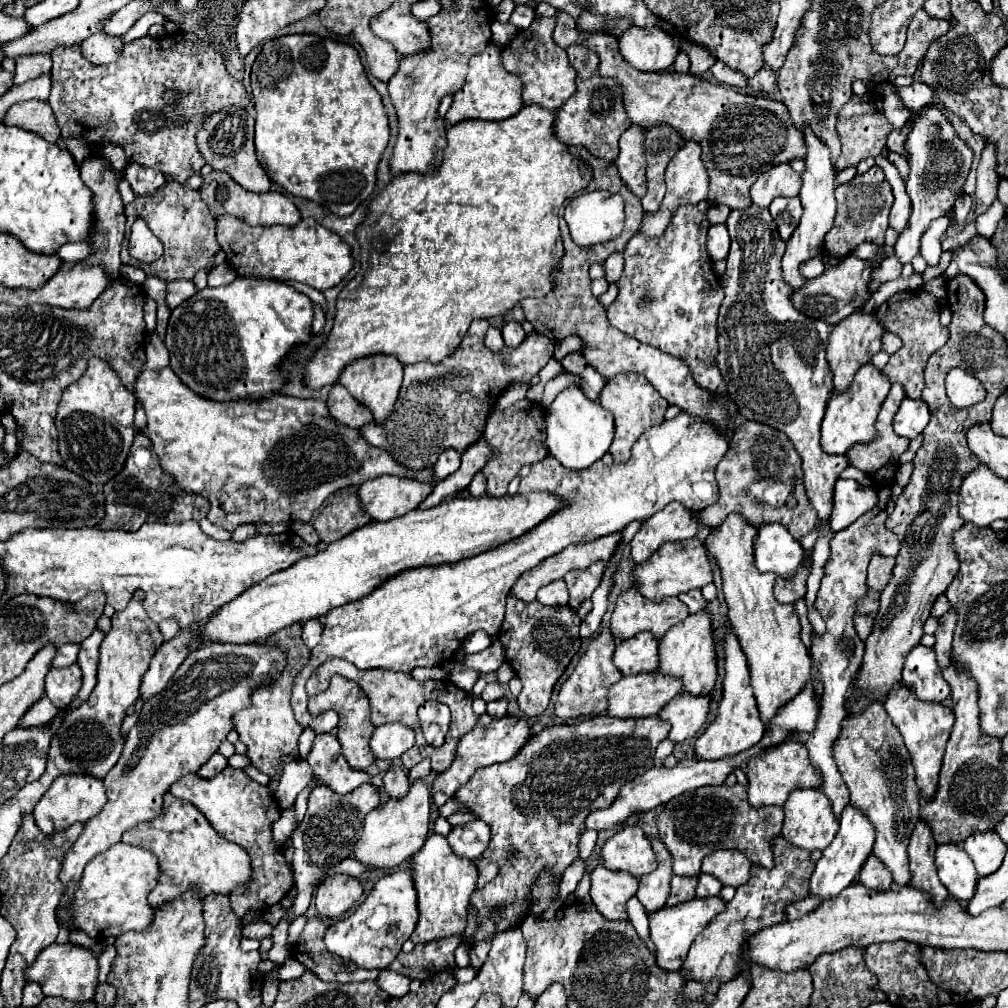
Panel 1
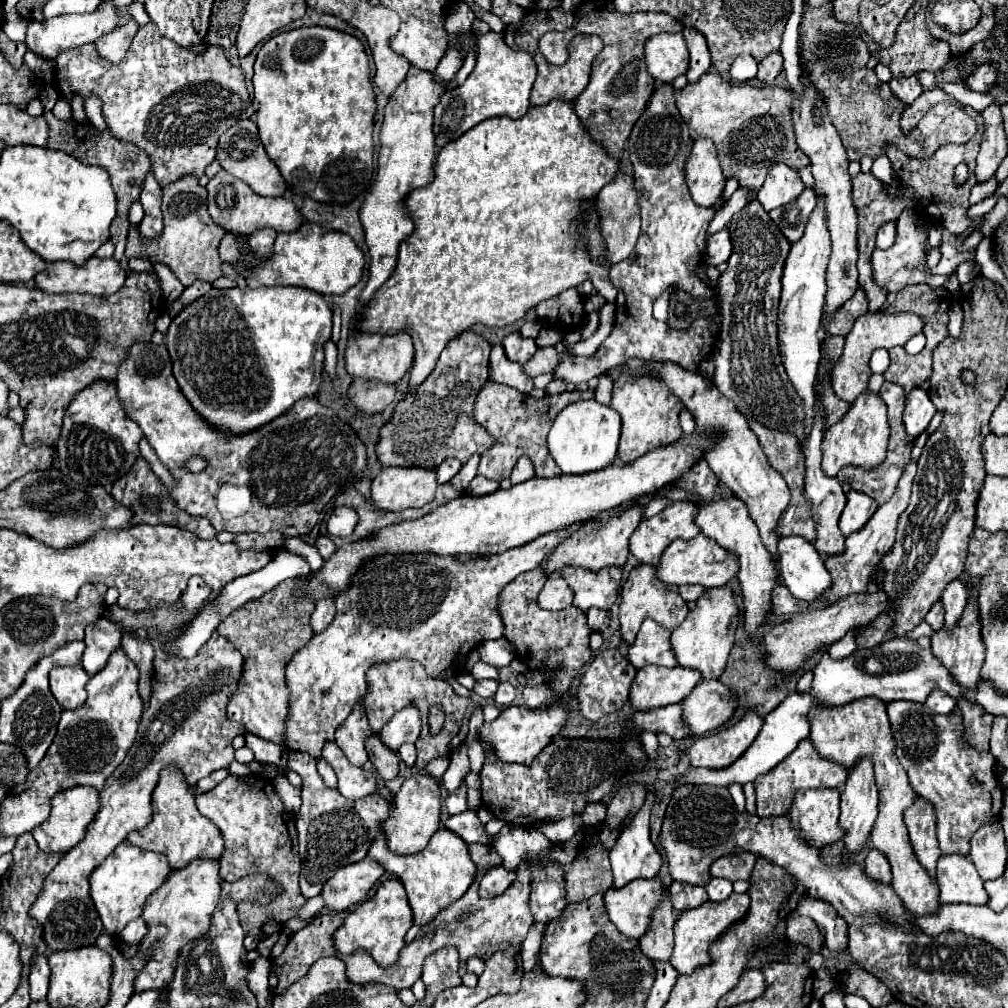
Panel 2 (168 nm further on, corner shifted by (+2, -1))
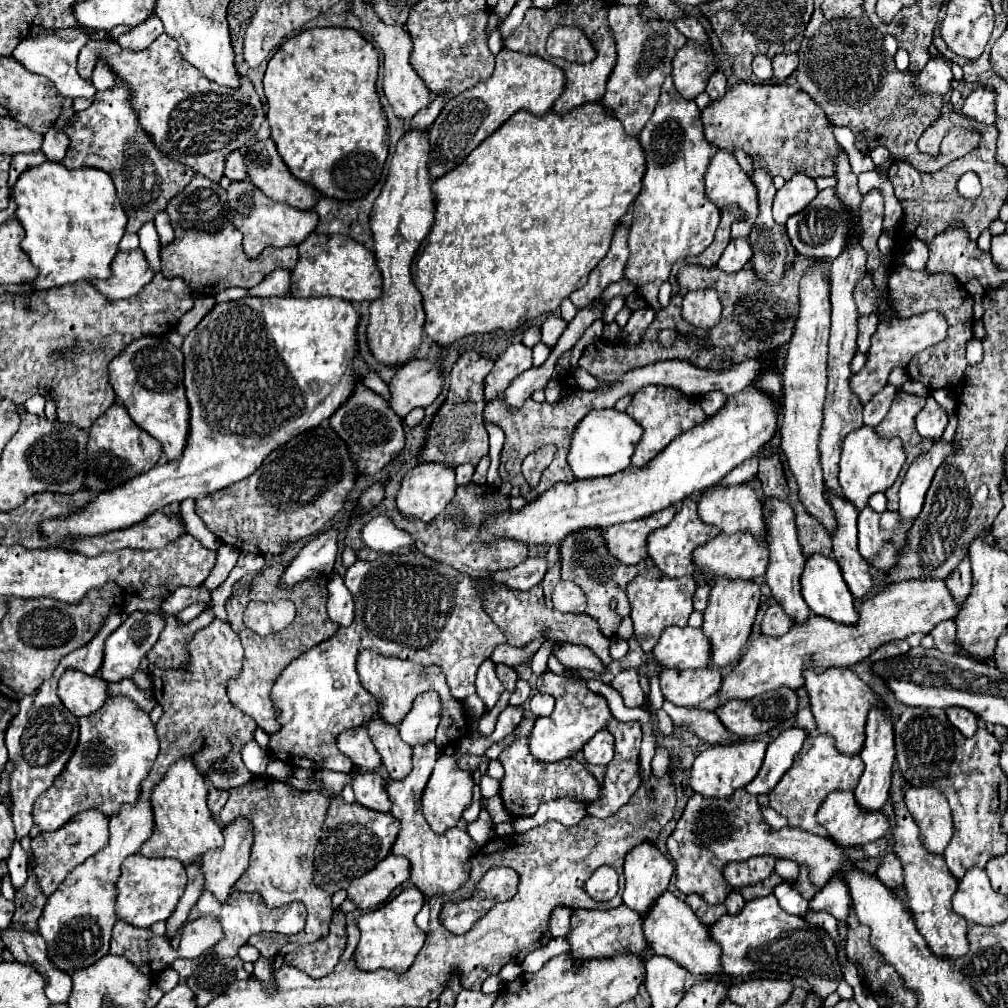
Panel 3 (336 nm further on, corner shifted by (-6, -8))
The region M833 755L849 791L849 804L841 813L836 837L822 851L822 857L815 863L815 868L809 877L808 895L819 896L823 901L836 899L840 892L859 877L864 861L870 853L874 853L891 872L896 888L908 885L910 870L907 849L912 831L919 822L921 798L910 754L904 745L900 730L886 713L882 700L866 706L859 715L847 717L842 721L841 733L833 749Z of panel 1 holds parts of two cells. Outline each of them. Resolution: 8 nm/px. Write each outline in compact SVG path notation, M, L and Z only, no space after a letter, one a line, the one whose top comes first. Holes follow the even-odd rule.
M876 701L859 715L842 721L833 755L849 791L849 804L861 810L875 830L872 853L891 872L896 888L910 881L908 844L919 822L920 793L915 769L902 735L886 713L883 701Z
M848 804L841 813L836 837L822 851L822 857L815 863L815 868L809 877L808 895L819 896L823 901L836 899L840 892L853 884L856 877L859 877L864 861L872 853L874 841L875 830L872 823L861 810Z

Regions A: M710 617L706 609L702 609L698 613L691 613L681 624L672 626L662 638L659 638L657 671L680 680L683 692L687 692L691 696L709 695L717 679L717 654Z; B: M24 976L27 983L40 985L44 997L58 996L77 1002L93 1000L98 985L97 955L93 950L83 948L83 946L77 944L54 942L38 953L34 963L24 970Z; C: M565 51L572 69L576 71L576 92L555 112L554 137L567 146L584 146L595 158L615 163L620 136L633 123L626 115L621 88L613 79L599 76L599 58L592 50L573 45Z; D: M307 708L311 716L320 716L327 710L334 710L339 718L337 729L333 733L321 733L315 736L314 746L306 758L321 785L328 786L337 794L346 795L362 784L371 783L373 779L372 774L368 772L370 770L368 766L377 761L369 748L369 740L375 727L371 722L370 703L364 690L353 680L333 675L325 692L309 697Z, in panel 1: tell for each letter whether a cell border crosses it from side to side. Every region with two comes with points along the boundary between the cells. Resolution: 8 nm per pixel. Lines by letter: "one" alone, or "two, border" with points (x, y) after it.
A: one
B: one
C: one
D: two, border (334, 732), (345, 760), (354, 769), (367, 771)

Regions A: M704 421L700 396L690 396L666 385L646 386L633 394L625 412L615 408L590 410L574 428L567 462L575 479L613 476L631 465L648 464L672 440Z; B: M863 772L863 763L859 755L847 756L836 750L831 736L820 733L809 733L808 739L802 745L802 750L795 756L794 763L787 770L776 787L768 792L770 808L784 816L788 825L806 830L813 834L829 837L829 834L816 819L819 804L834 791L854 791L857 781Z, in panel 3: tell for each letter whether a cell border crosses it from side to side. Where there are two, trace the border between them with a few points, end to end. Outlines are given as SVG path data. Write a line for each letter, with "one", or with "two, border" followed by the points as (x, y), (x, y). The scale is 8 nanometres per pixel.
A: two, border (625, 413), (641, 427), (642, 431), (631, 453), (631, 464)
B: one

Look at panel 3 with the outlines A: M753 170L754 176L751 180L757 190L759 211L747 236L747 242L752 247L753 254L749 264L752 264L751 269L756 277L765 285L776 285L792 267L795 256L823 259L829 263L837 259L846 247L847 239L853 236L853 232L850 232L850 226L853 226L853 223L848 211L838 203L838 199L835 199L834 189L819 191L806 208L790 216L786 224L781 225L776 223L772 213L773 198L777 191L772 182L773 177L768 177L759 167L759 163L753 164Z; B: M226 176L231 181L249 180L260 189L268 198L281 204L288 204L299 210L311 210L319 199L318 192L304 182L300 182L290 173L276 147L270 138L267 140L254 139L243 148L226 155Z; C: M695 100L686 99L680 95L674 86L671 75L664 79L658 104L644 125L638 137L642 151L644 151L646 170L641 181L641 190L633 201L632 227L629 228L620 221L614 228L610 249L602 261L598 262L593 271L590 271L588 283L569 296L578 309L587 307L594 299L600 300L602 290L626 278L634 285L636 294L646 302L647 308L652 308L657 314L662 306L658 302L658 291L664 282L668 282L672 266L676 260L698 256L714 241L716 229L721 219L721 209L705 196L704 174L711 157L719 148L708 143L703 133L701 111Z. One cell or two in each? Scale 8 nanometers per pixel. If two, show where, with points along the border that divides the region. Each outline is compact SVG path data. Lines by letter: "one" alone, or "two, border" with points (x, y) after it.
A: two, border (785, 225), (784, 229), (787, 238), (799, 254)
B: two, border (248, 145), (242, 157), (247, 179)
C: two, border (631, 228), (628, 231), (629, 258), (625, 263), (623, 273), (625, 277)

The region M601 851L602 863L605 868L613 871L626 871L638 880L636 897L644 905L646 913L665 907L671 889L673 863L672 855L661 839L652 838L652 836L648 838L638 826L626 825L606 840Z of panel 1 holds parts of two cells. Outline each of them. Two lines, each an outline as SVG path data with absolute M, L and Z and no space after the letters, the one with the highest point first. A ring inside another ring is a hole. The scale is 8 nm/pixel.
M626 825L608 838L601 851L605 868L626 871L636 879L650 874L657 867L649 838L635 825Z
M649 838L655 852L657 867L648 875L640 876L636 897L644 905L646 913L655 912L665 907L673 878L672 855L664 842L658 838Z

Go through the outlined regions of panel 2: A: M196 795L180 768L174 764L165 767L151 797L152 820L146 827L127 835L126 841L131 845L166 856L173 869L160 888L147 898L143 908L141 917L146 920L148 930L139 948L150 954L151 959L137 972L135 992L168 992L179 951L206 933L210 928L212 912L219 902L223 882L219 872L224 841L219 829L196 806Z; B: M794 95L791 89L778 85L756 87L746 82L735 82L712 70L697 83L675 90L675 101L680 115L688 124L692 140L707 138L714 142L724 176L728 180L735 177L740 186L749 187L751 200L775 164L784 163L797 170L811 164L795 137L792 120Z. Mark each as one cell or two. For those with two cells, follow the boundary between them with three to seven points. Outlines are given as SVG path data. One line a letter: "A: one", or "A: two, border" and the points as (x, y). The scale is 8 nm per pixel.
A: two, border (220, 858), (208, 859), (197, 856), (183, 867), (173, 870)
B: one

